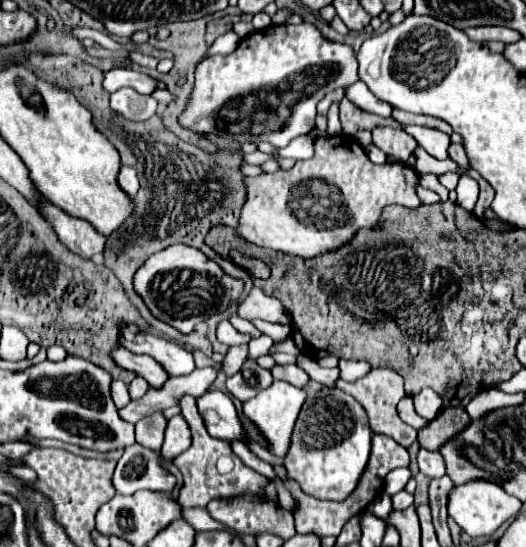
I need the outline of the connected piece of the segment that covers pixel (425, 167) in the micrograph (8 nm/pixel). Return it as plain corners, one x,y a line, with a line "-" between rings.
418,147
414,151
416,155
416,171
422,175
422,173
436,173
436,175
442,175
446,171
456,171
458,175
462,175
462,169
452,161
452,159
446,159
446,161
438,161
438,159
432,159
432,155
428,155
422,147

